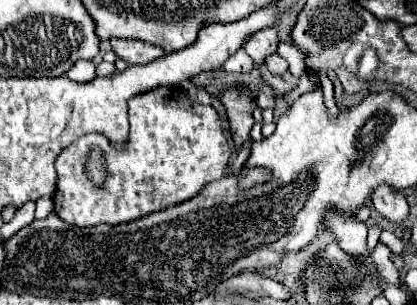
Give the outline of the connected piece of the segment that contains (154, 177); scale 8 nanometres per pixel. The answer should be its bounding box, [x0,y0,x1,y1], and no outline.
[54,87,230,227]

